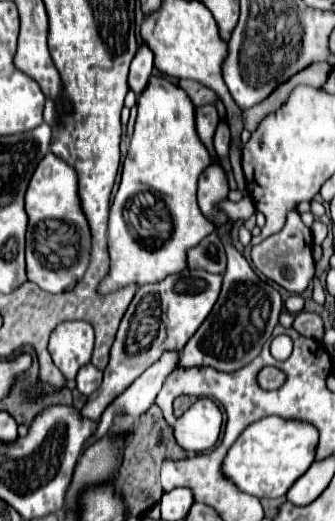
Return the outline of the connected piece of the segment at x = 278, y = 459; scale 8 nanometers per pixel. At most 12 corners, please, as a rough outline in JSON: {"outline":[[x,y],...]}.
{"outline":[[267,416],[233,442],[221,474],[281,498],[313,464],[317,430]]}

